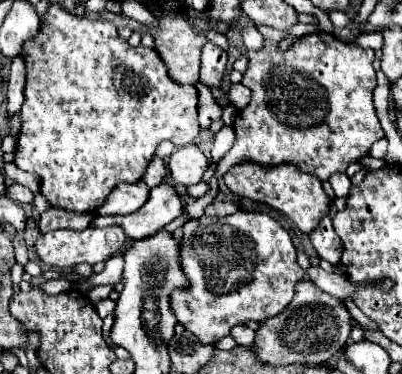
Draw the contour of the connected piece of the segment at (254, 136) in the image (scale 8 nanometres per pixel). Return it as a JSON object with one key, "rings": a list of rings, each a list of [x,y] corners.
{"rings":[[[314,32],[298,38],[288,50],[280,50],[278,42],[264,40],[262,50],[246,50],[248,68],[242,74],[240,84],[252,90],[252,98],[246,108],[236,112],[234,118],[234,146],[224,154],[218,162],[214,176],[210,179],[209,192],[186,205],[185,213],[191,219],[204,215],[205,208],[213,201],[218,193],[218,179],[224,176],[228,168],[242,162],[254,162],[264,168],[274,168],[282,164],[294,164],[298,170],[316,176],[326,182],[332,174],[344,172],[348,164],[356,162],[360,156],[368,154],[370,146],[384,138],[384,130],[376,116],[376,108],[372,102],[372,92],[376,88],[376,72],[372,68],[374,52],[364,50],[356,44],[346,44],[334,38],[328,32]]]}

